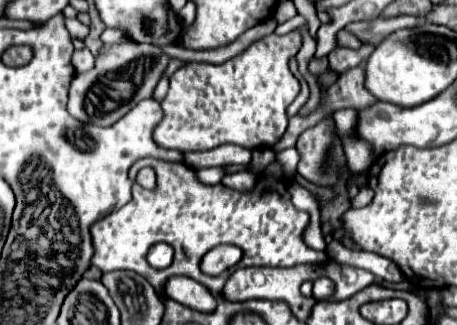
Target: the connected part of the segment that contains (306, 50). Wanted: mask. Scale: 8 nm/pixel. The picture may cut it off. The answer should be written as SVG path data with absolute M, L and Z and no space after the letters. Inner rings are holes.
M307 24L299 26L297 32L299 32L301 38L303 38L303 46L301 46L301 50L297 52L299 72L301 72L301 76L303 76L305 80L309 80L309 78L313 78L313 76L311 76L311 72L307 70L307 62L309 62L309 60L313 58L313 54L315 54L315 40L311 38L311 34L309 34L309 26L307 26Z

